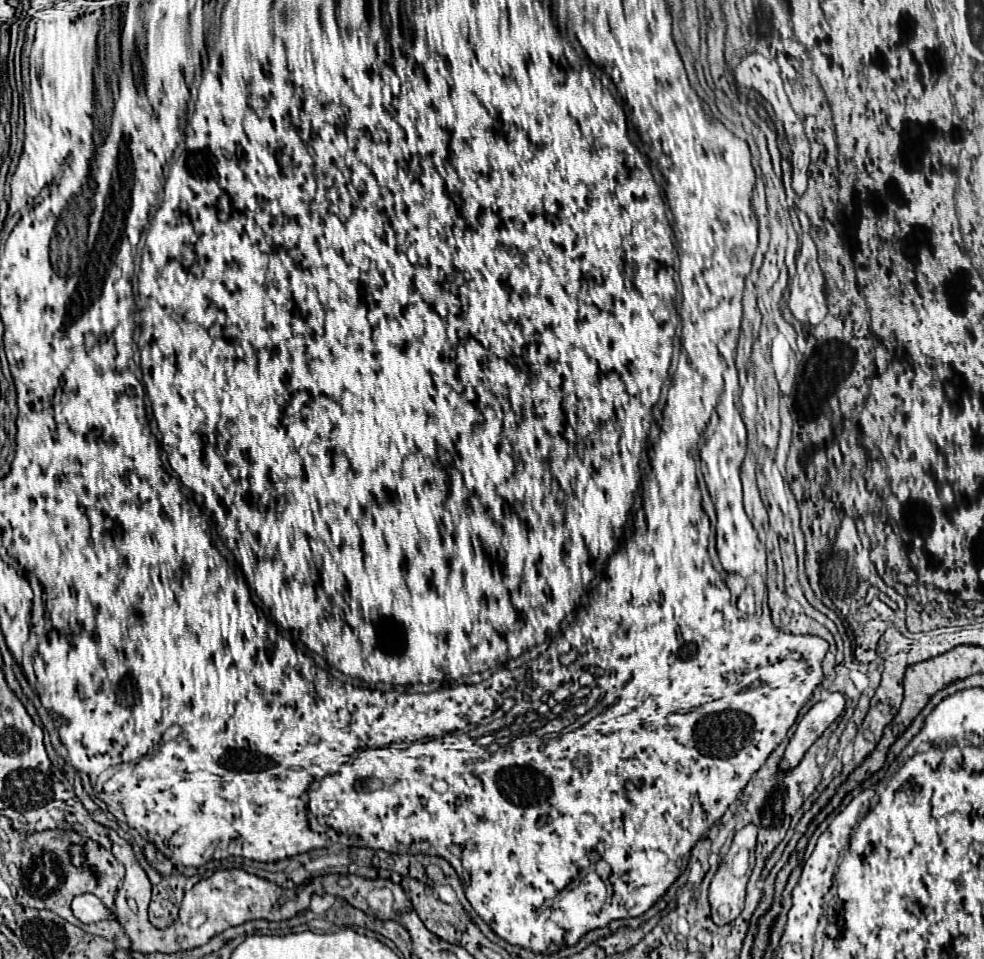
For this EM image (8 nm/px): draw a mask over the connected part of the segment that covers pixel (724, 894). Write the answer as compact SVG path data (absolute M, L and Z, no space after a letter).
M754 824L744 826L742 830L736 832L732 846L728 850L728 854L722 858L722 864L710 884L710 904L712 904L712 920L718 926L730 924L732 920L736 920L742 908L744 908L746 886L748 878L752 874L752 862L754 862L754 846L756 846L756 832L758 828Z

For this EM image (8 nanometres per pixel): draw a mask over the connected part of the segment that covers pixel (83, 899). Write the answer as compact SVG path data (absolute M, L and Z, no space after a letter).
M94 894L76 896L72 902L72 910L74 910L74 916L85 924L101 921L101 903Z

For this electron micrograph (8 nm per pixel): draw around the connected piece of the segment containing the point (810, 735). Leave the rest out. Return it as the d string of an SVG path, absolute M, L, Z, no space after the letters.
M828 694L822 702L814 704L810 708L808 714L804 714L804 718L798 722L798 728L794 732L794 736L790 738L790 744L782 756L782 762L778 766L780 772L790 772L794 770L804 754L808 752L808 748L824 734L824 730L828 730L828 726L844 712L844 696L842 694Z

